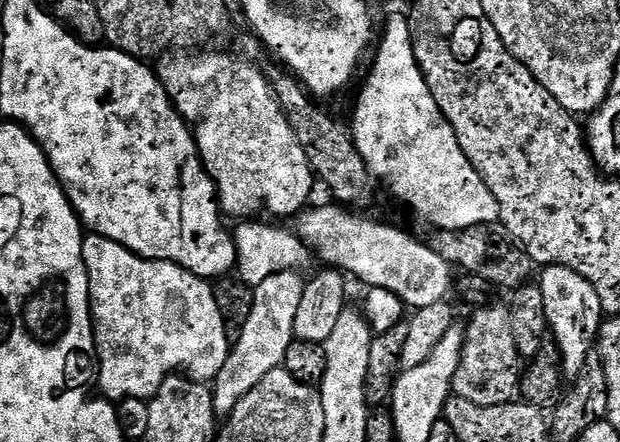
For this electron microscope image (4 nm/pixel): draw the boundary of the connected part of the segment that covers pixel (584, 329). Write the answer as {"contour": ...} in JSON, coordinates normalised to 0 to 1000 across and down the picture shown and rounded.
{"contour":[[[906,597],[884,600],[874,615],[879,618],[869,631],[869,649],[876,656],[890,767],[897,769],[898,787],[905,794],[905,839],[913,853],[929,855],[937,848],[947,801],[958,794],[960,771],[969,749],[969,676],[947,629],[927,620],[927,611],[911,606]]]}

